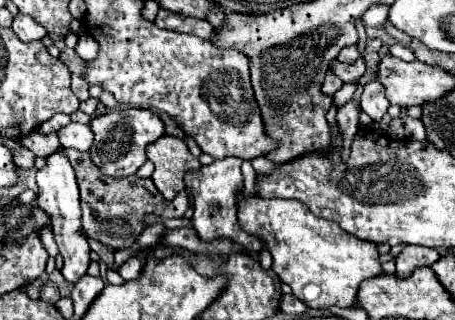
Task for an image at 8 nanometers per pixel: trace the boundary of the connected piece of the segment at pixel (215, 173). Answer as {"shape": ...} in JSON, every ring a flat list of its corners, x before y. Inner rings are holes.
{"shape":[[225,157,225,159,215,159,211,165,205,165,197,171,185,173,185,185,191,191,193,205,195,205,191,223,203,241,229,237,231,241,239,243,247,253,259,253,261,241,253,239,249,233,245,233,237,221,237,195,243,189,241,163,243,161,237,157]]}

